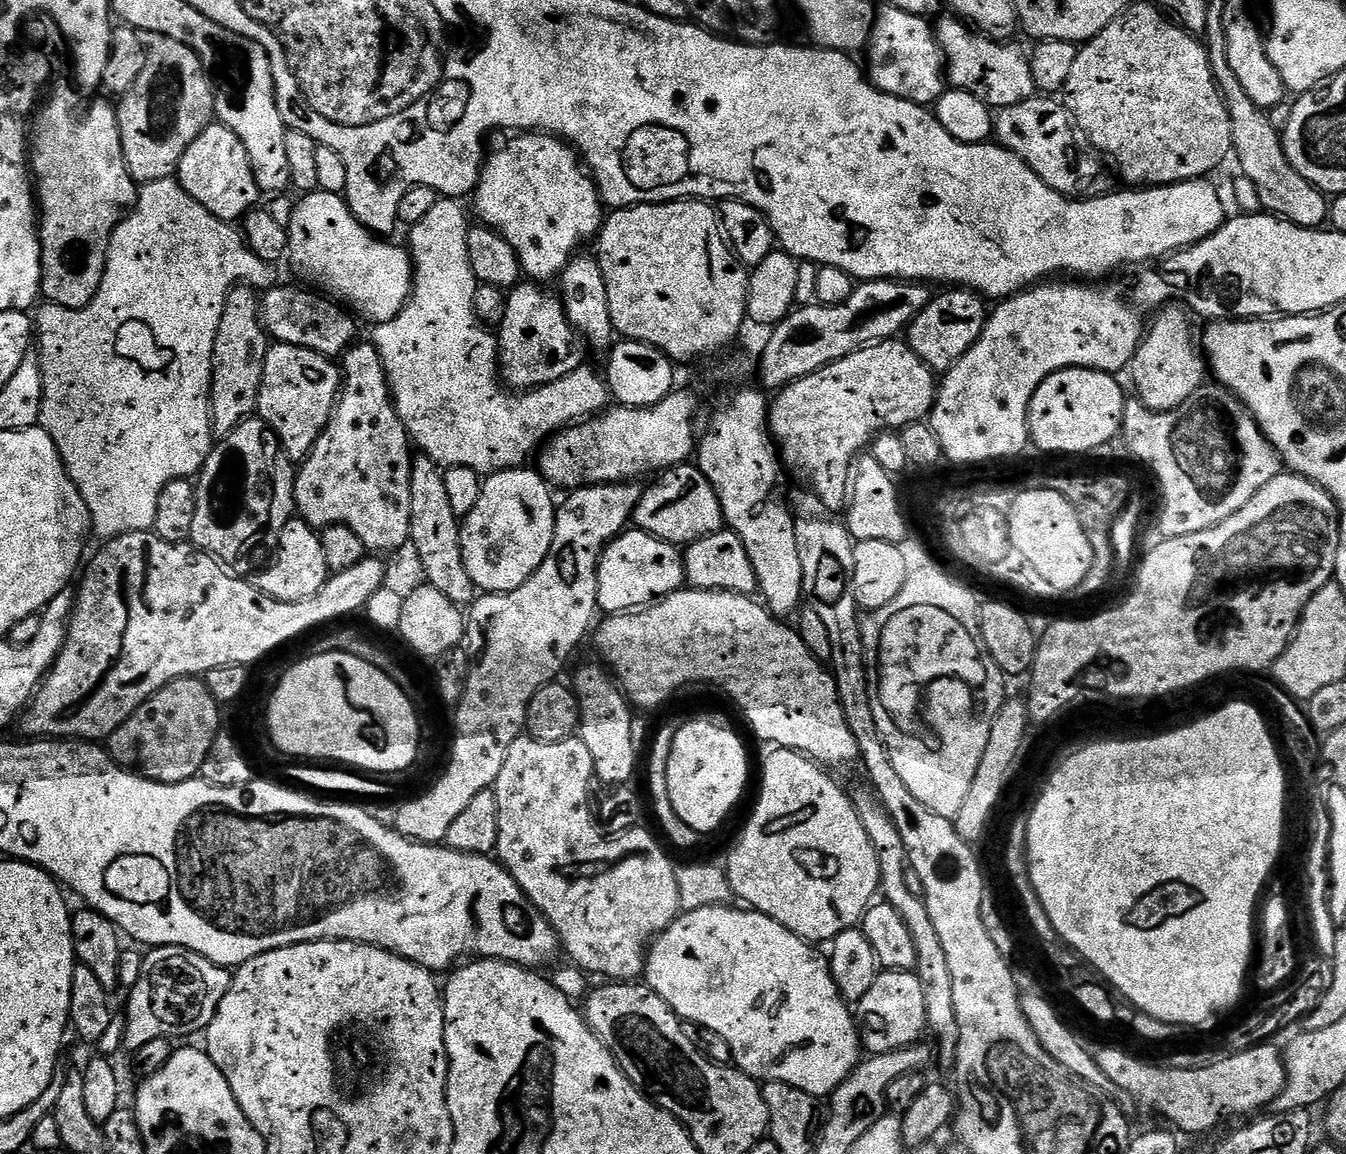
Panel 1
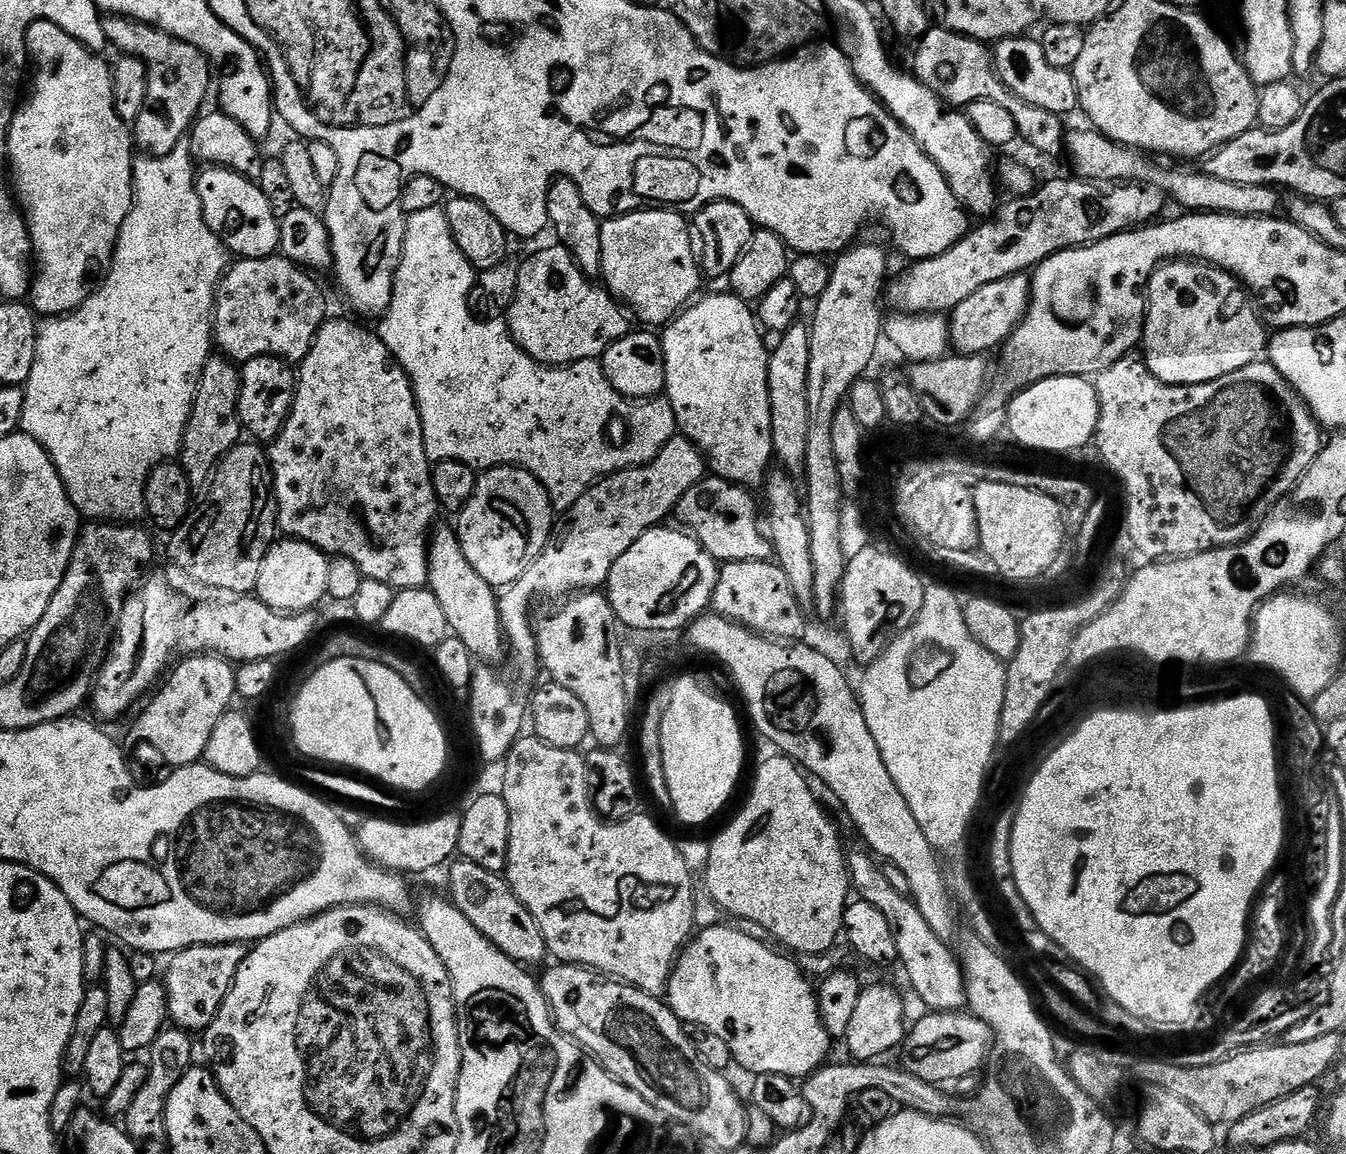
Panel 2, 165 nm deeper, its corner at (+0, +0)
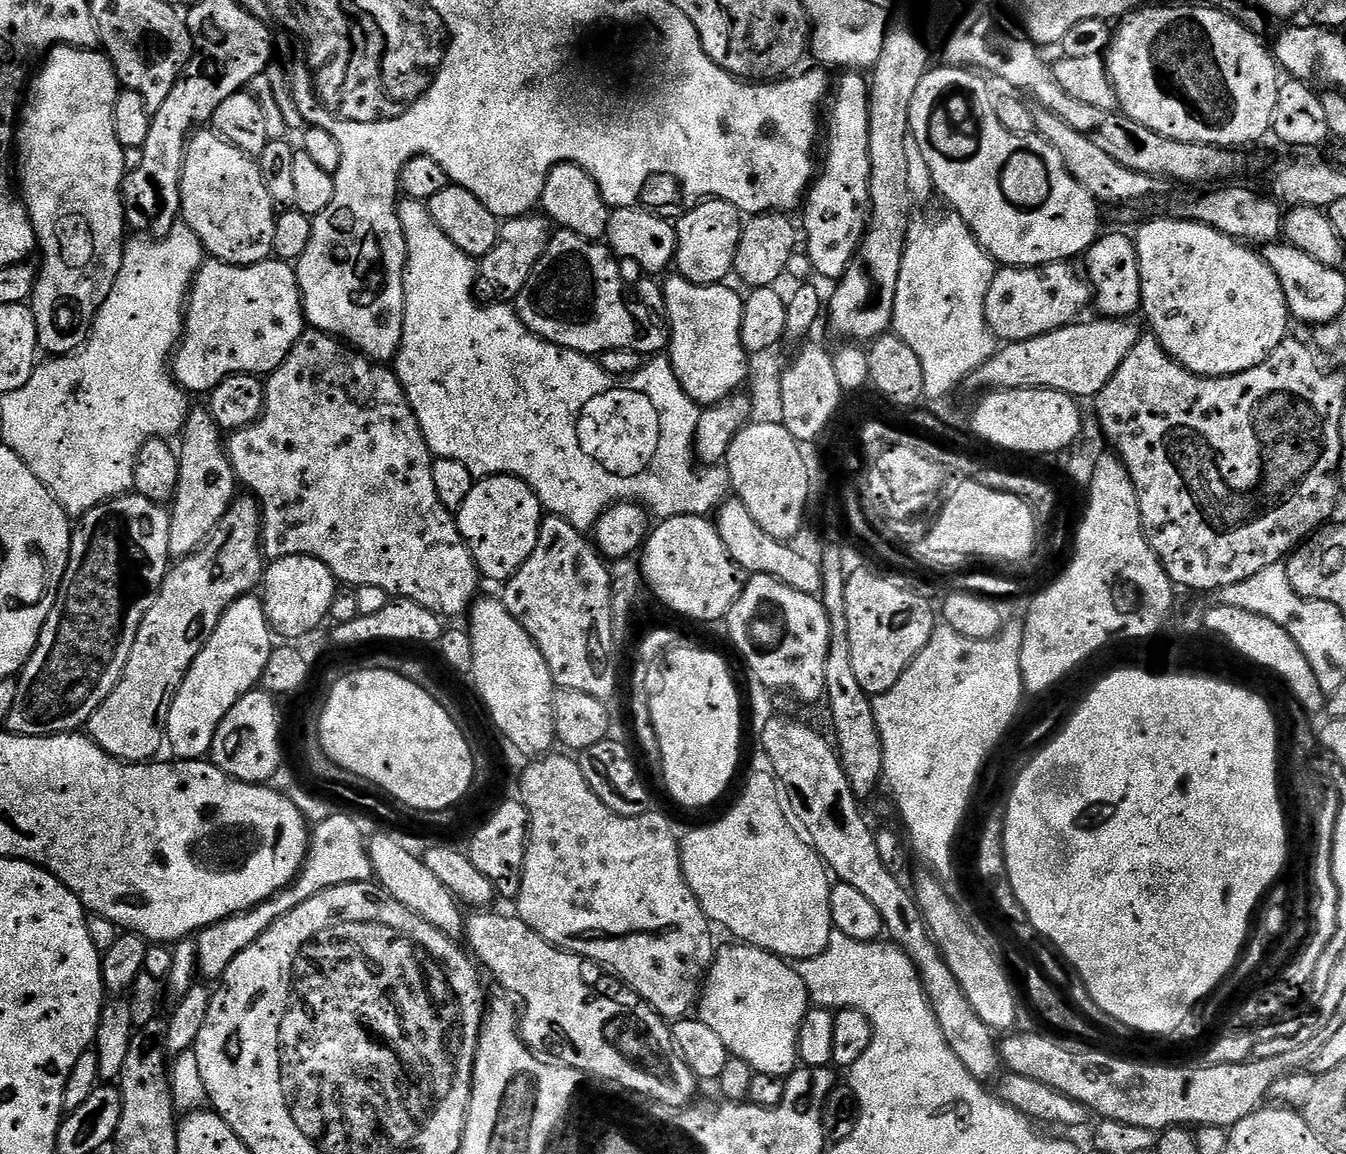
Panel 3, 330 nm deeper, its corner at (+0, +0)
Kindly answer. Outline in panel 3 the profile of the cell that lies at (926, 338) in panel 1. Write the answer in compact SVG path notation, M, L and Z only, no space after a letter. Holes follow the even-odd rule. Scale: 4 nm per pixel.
M1068 262L1043 264L1037 268L1001 267L994 282L990 282L984 303L988 328L997 341L1022 342L1073 323L1087 304L1089 307L1092 295L1088 282L1072 267Z

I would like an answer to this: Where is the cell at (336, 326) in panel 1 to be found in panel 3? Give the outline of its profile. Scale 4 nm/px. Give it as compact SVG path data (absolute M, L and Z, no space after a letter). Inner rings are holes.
M269 258L257 264L225 264L223 260L205 259L188 291L184 331L170 361L172 376L188 394L207 394L218 382L234 374L248 372L251 376L263 377L282 366L304 331L304 303L300 300L295 267L289 261Z

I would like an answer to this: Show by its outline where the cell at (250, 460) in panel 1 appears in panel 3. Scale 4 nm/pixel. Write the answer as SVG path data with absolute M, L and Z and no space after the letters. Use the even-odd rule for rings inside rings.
M251 494L237 495L222 522L208 536L208 541L197 552L177 559L169 567L166 578L160 587L158 598L150 610L146 610L146 618L142 618L142 626L138 626L138 634L134 638L134 646L130 650L130 658L126 658L126 666L122 678L114 686L114 690L102 702L98 710L94 710L86 725L87 735L106 754L115 756L129 764L143 764L151 761L166 744L168 731L168 711L174 702L176 692L182 686L194 658L202 650L202 646L210 638L210 634L218 626L224 611L240 596L247 596L252 588L264 578L266 557L262 551L262 517L260 506Z

